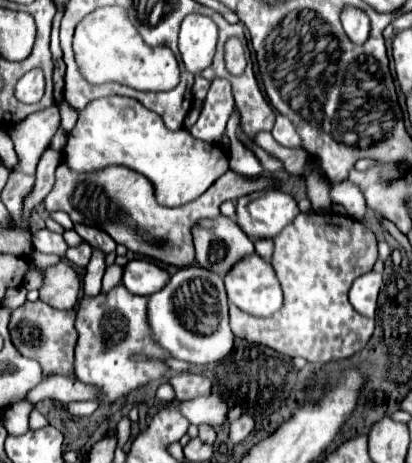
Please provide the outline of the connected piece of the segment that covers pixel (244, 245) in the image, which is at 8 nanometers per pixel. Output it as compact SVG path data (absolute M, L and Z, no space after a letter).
M225 216L201 220L193 228L197 264L225 276L239 260L255 252L253 240L245 236L237 222Z

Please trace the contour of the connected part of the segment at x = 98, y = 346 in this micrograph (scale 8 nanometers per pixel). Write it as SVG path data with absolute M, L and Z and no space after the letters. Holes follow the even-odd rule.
M121 284L115 286L109 294L81 300L75 322L75 328L79 332L79 342L75 346L75 378L99 390L97 402L101 406L107 406L131 390L167 374L167 366L159 362L161 358L167 358L167 354L153 344L145 310L147 298L127 292L127 288ZM133 352L147 354L153 360L133 362L129 360L129 354Z

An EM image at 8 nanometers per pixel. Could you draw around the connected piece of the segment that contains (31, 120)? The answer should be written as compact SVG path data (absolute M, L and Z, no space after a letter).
M58 104L29 114L9 130L14 149L19 156L15 170L34 175L37 164L60 126Z

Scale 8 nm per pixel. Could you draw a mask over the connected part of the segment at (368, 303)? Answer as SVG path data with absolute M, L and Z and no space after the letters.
M367 272L363 276L359 276L349 290L349 302L351 306L363 314L373 318L375 310L377 310L377 296L381 290L381 274L379 272Z

